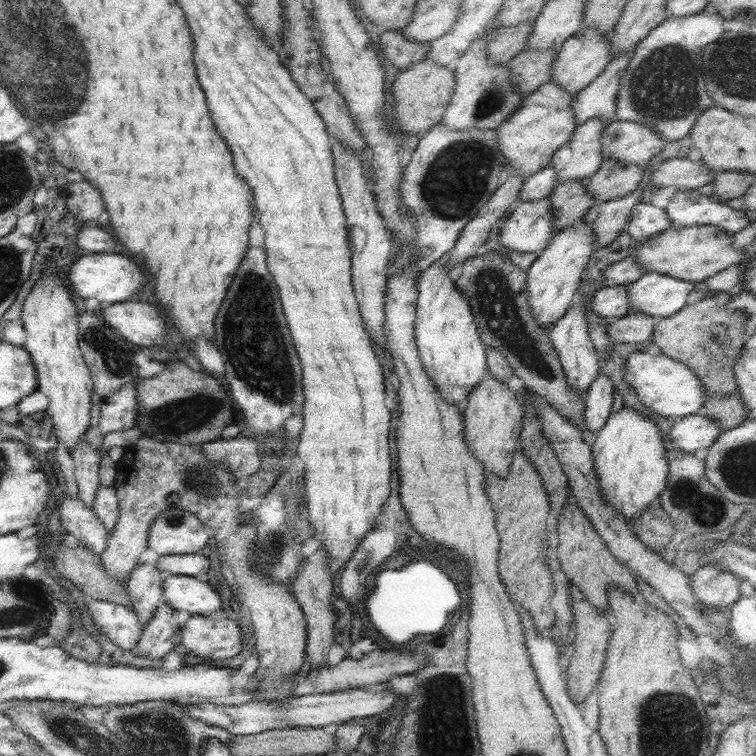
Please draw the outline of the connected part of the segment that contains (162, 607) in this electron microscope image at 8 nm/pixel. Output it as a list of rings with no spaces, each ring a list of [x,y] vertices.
[[[160,603],[156,606],[153,617],[148,620],[141,632],[136,645],[136,652],[143,658],[149,658],[147,662],[161,662],[157,658],[165,656],[173,647],[173,636],[175,636],[175,626],[171,623],[172,608],[169,605]]]

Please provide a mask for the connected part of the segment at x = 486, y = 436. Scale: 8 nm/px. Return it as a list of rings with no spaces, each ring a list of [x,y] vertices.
[[[485,347],[486,373],[479,383],[467,395],[467,404],[461,411],[463,417],[463,437],[473,457],[483,465],[483,484],[485,475],[493,473],[497,477],[505,477],[508,466],[518,448],[519,434],[522,425],[522,404],[515,398],[515,393],[507,387],[513,370],[505,361],[505,357],[493,347]]]

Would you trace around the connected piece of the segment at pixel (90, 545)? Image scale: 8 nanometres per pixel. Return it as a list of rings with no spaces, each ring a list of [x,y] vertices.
[[[76,497],[64,498],[56,507],[60,525],[66,533],[77,538],[81,547],[99,557],[108,538],[107,529],[95,517],[92,509]]]

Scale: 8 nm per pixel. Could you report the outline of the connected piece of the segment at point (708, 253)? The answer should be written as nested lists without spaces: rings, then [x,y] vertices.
[[[689,226],[663,230],[633,250],[633,259],[645,273],[659,273],[684,280],[692,284],[702,282],[707,276],[721,272],[727,266],[738,265],[741,251],[732,245],[732,236],[713,226]]]

